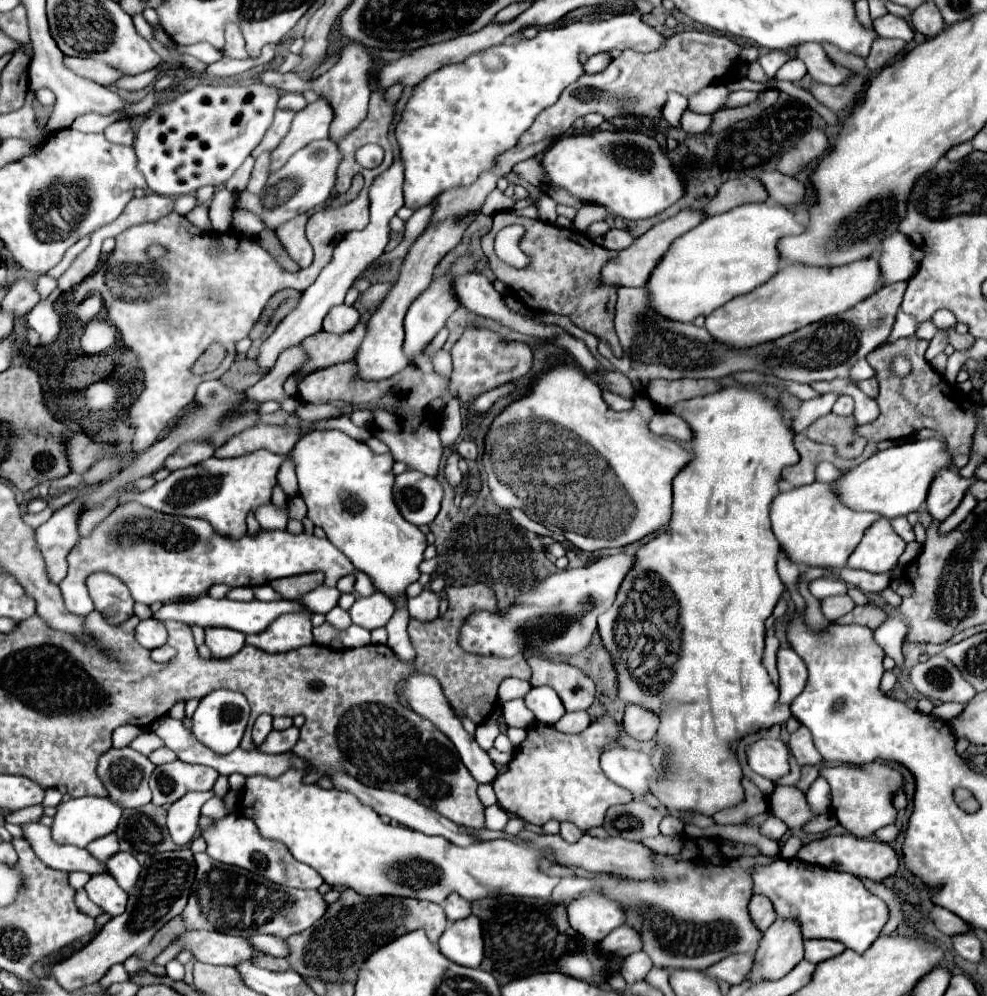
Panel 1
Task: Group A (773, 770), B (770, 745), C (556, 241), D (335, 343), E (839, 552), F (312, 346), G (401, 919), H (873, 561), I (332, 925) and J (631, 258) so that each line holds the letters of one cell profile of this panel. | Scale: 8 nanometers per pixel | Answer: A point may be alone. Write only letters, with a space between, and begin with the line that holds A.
A B
C
D F
E
G I
H
J

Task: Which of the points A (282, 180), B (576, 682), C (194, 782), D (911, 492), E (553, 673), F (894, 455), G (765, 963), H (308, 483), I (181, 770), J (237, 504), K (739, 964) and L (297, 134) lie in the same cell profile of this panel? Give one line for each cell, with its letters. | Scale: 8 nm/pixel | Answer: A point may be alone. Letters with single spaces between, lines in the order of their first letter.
A
B E
C I
D F
G
H
J
K
L

